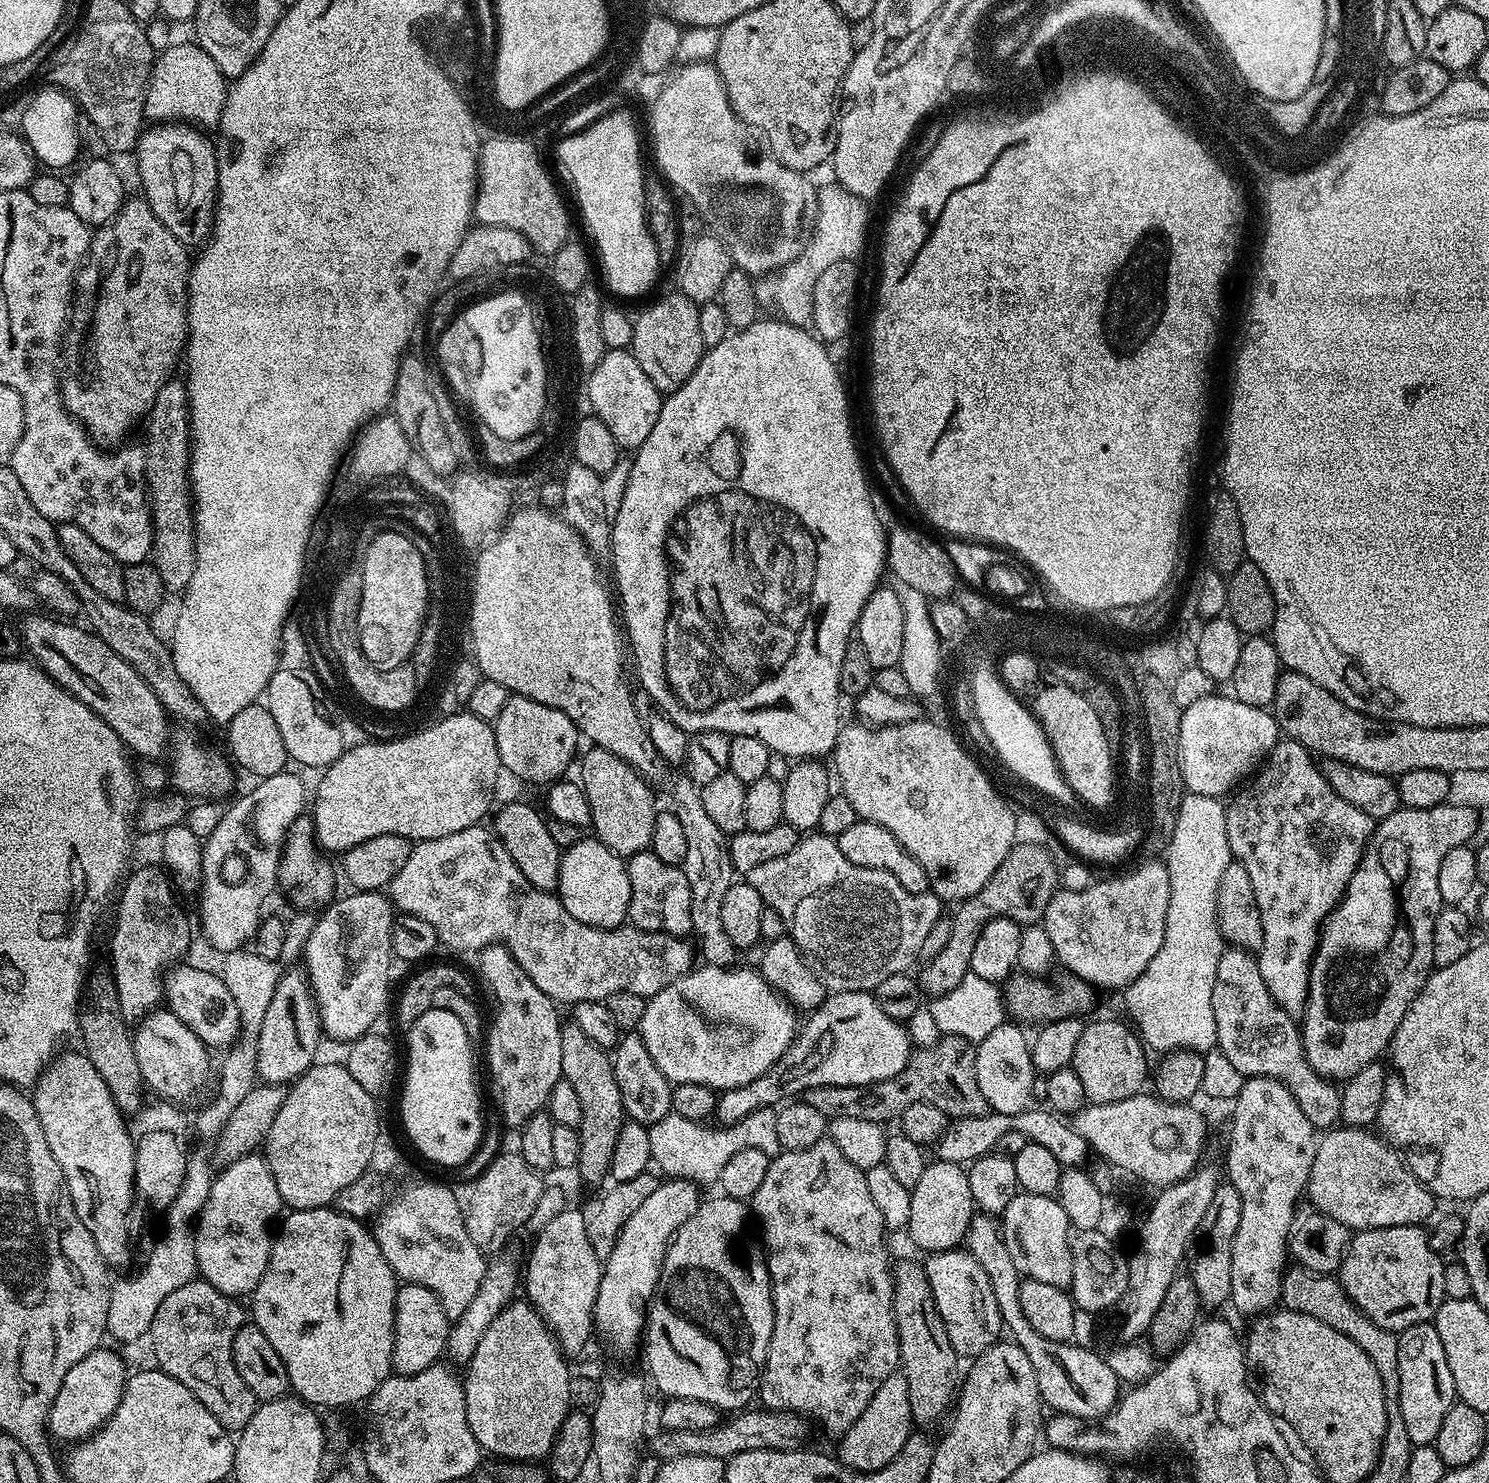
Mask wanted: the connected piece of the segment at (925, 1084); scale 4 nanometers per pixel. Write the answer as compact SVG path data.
M947 1036L938 1039L937 1044L929 1048L913 1051L908 1065L897 1076L889 1080L883 1080L877 1084L870 1084L863 1088L858 1086L814 1086L807 1088L802 1094L802 1103L806 1106L814 1106L818 1114L822 1114L829 1121L834 1118L866 1118L866 1122L878 1122L884 1124L888 1120L895 1121L914 1102L930 1102L930 1106L938 1106L949 1118L961 1116L986 1116L990 1109L982 1091L978 1088L978 1077L975 1073L976 1049L971 1043L962 1037Z

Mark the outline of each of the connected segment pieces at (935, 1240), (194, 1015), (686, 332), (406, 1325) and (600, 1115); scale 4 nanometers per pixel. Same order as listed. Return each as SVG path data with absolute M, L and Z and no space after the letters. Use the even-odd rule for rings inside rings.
M933 1159L925 1163L918 1186L911 1188L910 1222L906 1235L924 1254L959 1249L965 1243L974 1215L967 1171L961 1165Z
M173 967L166 978L167 1007L175 1016L182 1018L182 1022L186 1022L186 1026L190 1026L190 1030L194 1030L209 1049L231 1048L240 1039L240 1014L230 990L226 990L223 975L216 973L215 976L204 968L184 967Z
M673 294L656 300L644 313L635 317L632 326L632 356L646 370L650 382L661 393L677 392L694 374L706 351L702 334L698 334L698 305L690 298Z
M401 1283L396 1289L393 1369L401 1376L409 1376L418 1374L418 1370L426 1370L431 1364L437 1363L445 1355L449 1327L448 1316L442 1310L442 1302L434 1294L434 1290L421 1284Z
M573 1020L561 1025L562 1034L562 1078L570 1082L581 1100L582 1122L577 1128L579 1140L608 1140L608 1132L620 1132L626 1123L622 1096L619 1093L617 1078L614 1077L609 1053L590 1042L590 1038L579 1029Z

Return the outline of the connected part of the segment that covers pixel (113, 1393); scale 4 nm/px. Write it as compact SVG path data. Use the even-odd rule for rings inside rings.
M108 1346L95 1348L82 1362L78 1362L66 1374L62 1386L48 1411L46 1427L53 1437L60 1440L81 1442L94 1432L99 1432L108 1419L118 1410L120 1399L124 1397L124 1360Z

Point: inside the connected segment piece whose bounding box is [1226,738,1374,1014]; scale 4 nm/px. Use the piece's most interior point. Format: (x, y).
(1300, 843)

